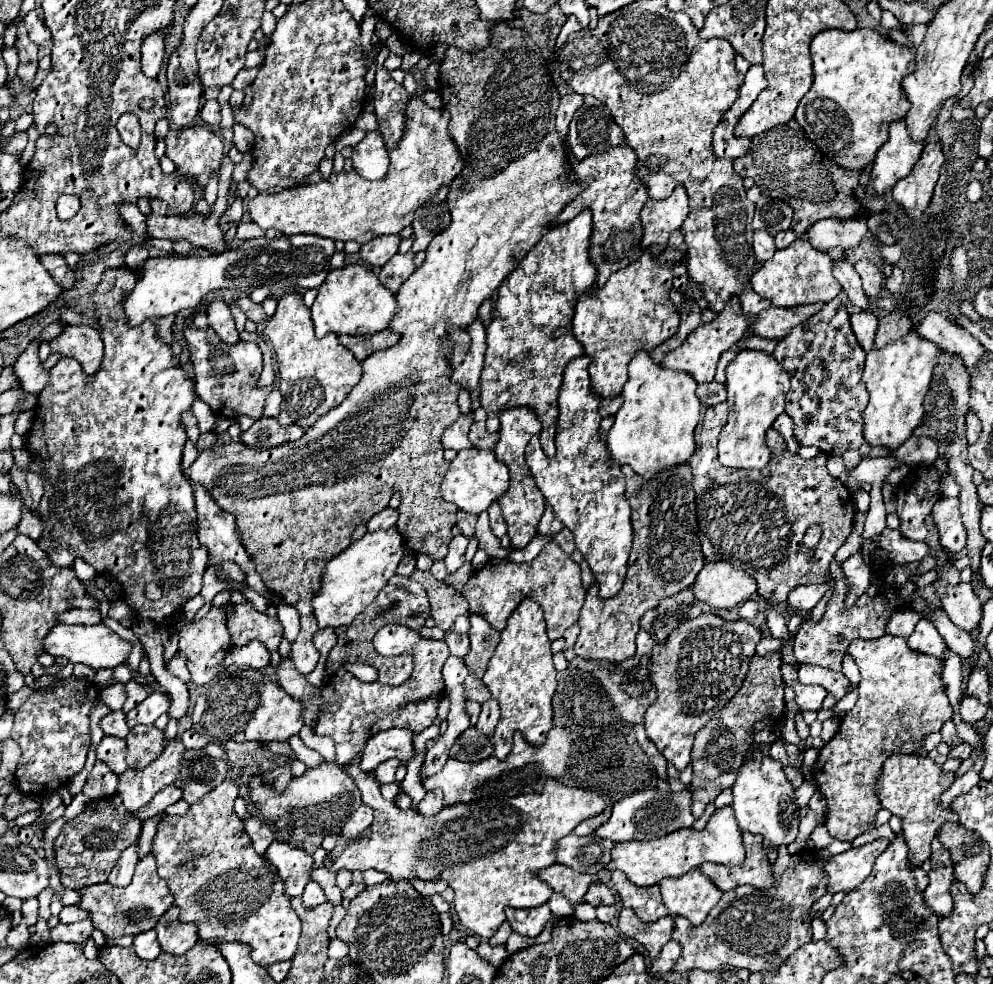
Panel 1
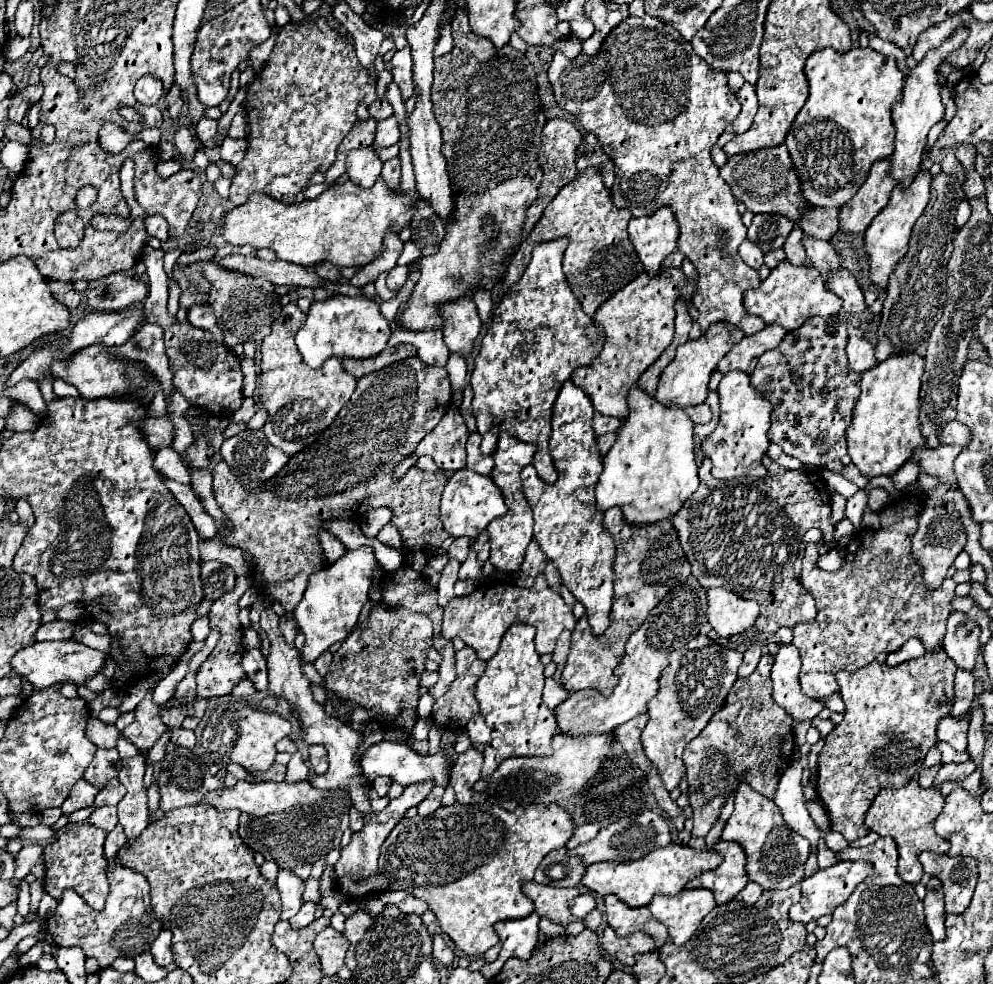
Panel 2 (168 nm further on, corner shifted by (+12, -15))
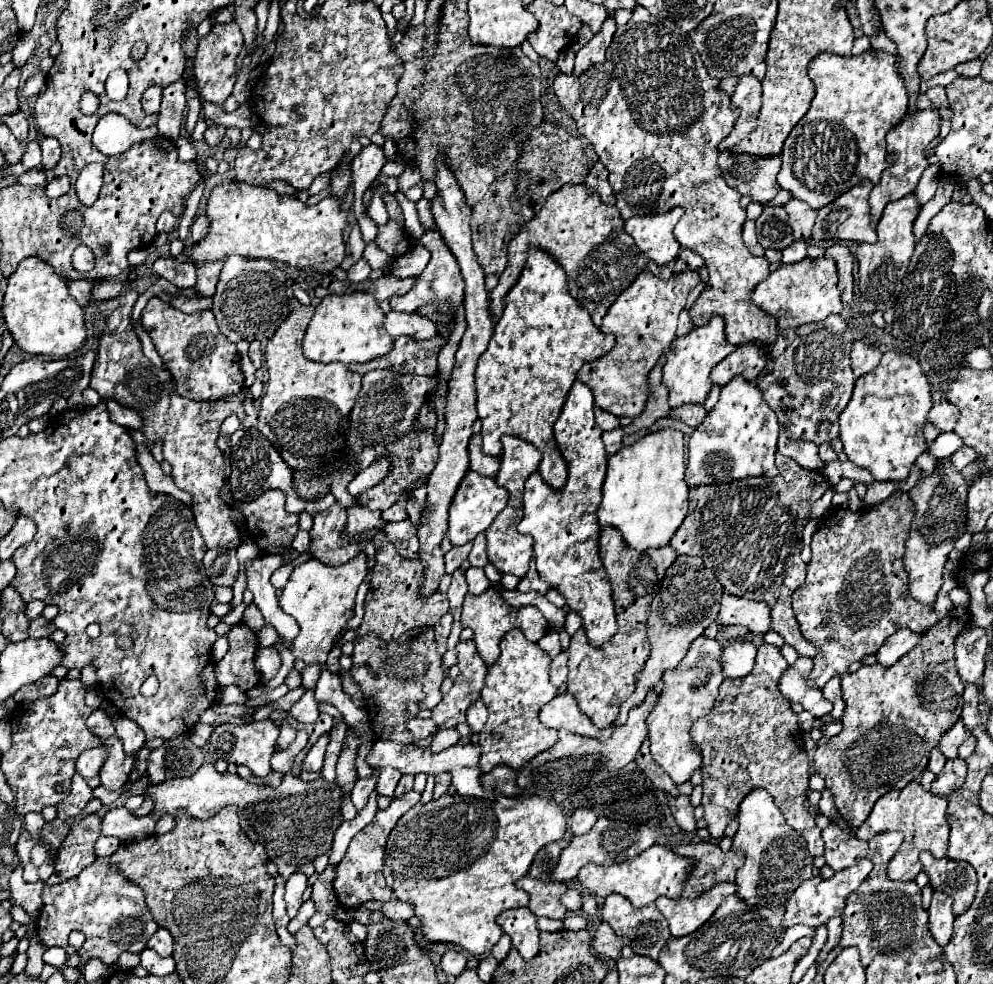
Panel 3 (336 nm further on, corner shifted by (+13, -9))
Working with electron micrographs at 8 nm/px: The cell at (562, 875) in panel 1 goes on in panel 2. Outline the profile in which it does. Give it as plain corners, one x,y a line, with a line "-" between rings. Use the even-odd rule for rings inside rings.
536,881
524,883
524,893
534,901
534,911
554,923
568,925
570,909
568,899
578,895
576,889
556,889
550,885
540,885

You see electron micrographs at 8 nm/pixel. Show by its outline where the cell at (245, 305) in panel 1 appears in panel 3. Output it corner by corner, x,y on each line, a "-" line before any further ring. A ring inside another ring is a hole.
239,255
227,257
217,281
213,301
231,301
231,303
213,303
211,307
219,331
233,343
241,339
265,341
273,337
275,329
283,319
287,319
289,313
285,281
287,281
285,269
271,259
245,259

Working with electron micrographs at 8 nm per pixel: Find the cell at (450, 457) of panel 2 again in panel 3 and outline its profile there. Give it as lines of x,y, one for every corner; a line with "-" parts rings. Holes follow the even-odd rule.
381,457
371,467
363,469
359,475
355,475
355,479
349,483
347,491
353,497
357,497
357,495
365,493
367,489
375,487
375,483
381,483
387,475
391,475
391,463
389,463
389,457
385,457
385,459

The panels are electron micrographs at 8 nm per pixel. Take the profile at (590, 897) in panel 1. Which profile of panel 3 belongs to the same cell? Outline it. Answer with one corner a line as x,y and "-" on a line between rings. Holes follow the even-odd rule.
569,889
563,897
561,897
561,903
571,911
571,913
577,913
581,911
581,893
577,889

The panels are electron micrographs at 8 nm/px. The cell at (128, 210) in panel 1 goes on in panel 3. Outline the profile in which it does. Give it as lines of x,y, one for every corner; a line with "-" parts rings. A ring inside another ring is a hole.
153,297
141,313
141,323
143,323
143,329
149,333
159,357
163,359
163,363
175,377
179,395
187,399
195,399
195,401
219,401
219,399
237,395
243,389
243,373
239,367
237,349
231,341
227,341
227,337
223,337
223,333
219,333
211,311
197,311
197,313
185,315
179,309
171,307
169,303
161,301
159,297

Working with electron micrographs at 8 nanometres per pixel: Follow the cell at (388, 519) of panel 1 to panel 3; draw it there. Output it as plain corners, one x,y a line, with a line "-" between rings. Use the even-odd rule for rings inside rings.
397,521
397,523
387,523
383,527
383,533
387,539
395,545
397,553
405,559
417,559
419,557
419,539
415,533
415,527
411,521

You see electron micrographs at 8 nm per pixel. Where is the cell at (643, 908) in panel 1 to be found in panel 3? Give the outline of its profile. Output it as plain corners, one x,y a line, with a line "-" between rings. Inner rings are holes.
611,893
611,895
605,897
605,903
601,907
601,917
603,917
603,921
607,921
613,927
613,931
617,935
631,939
631,947
635,949
635,953
647,955
651,959
657,959
659,957
659,951
663,949
663,945
669,939
669,925
665,921
665,917
657,911
655,903
649,903
645,907
637,909
623,895

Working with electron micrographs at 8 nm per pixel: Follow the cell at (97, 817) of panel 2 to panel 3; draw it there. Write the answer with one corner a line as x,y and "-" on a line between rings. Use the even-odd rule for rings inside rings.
115,807
105,813
101,833
117,837
121,841
131,841
131,839
149,837
153,835
153,831
155,831
155,821
151,813
143,817
135,817
127,807

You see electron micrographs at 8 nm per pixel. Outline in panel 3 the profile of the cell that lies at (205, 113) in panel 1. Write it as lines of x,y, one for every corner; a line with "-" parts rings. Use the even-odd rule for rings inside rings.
209,125
205,131
205,141
207,141
207,145
217,145
223,135
225,135
223,125

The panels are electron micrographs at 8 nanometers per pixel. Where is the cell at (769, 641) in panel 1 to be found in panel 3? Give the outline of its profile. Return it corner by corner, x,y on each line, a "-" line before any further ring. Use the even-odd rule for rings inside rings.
731,641
727,647
723,647
721,653
721,667
725,677
735,679
751,673
755,665
755,655
757,647
751,641

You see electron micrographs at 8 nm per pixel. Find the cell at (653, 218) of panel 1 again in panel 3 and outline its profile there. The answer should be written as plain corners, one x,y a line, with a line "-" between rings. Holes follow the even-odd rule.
673,207
671,211
659,215
631,217
625,221
625,231
635,239
643,255
661,267
667,265
681,249
673,237
673,227
681,215
683,209

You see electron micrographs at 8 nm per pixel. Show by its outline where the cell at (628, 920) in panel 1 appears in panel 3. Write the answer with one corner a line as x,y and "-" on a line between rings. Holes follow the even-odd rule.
605,921
597,927
597,933
593,937
593,947
599,955
619,959
619,953
625,945
629,945
629,939
615,935
615,931

